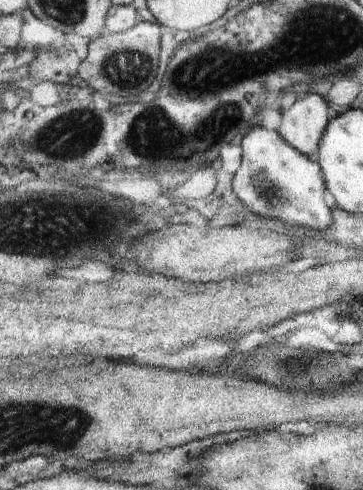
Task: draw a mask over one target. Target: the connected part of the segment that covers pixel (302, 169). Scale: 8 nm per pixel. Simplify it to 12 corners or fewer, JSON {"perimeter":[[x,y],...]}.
{"perimeter":[[258,125],[234,194],[313,236],[331,226],[314,158]]}

